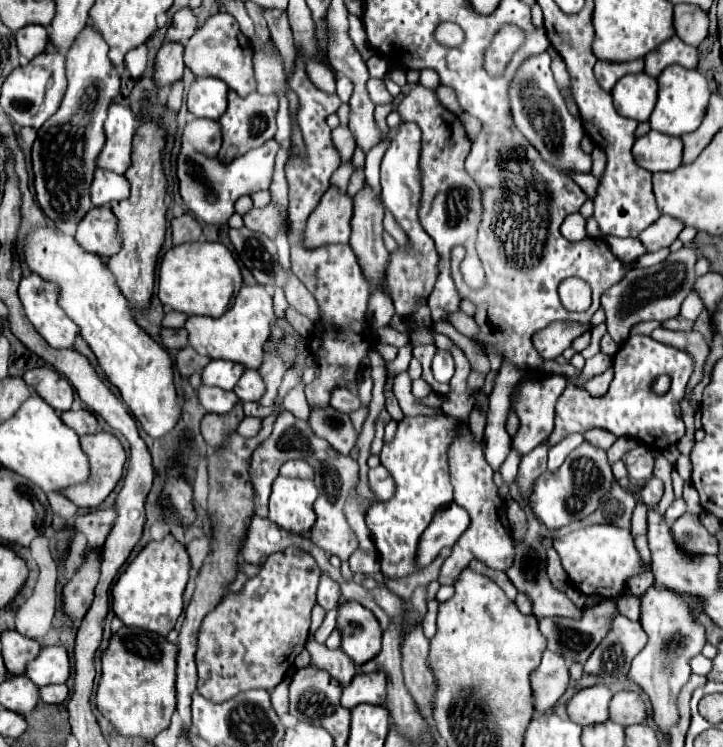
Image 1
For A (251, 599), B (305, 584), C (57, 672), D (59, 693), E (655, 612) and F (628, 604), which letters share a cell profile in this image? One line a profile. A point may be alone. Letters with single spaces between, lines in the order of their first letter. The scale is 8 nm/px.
A B
C
D
E
F

